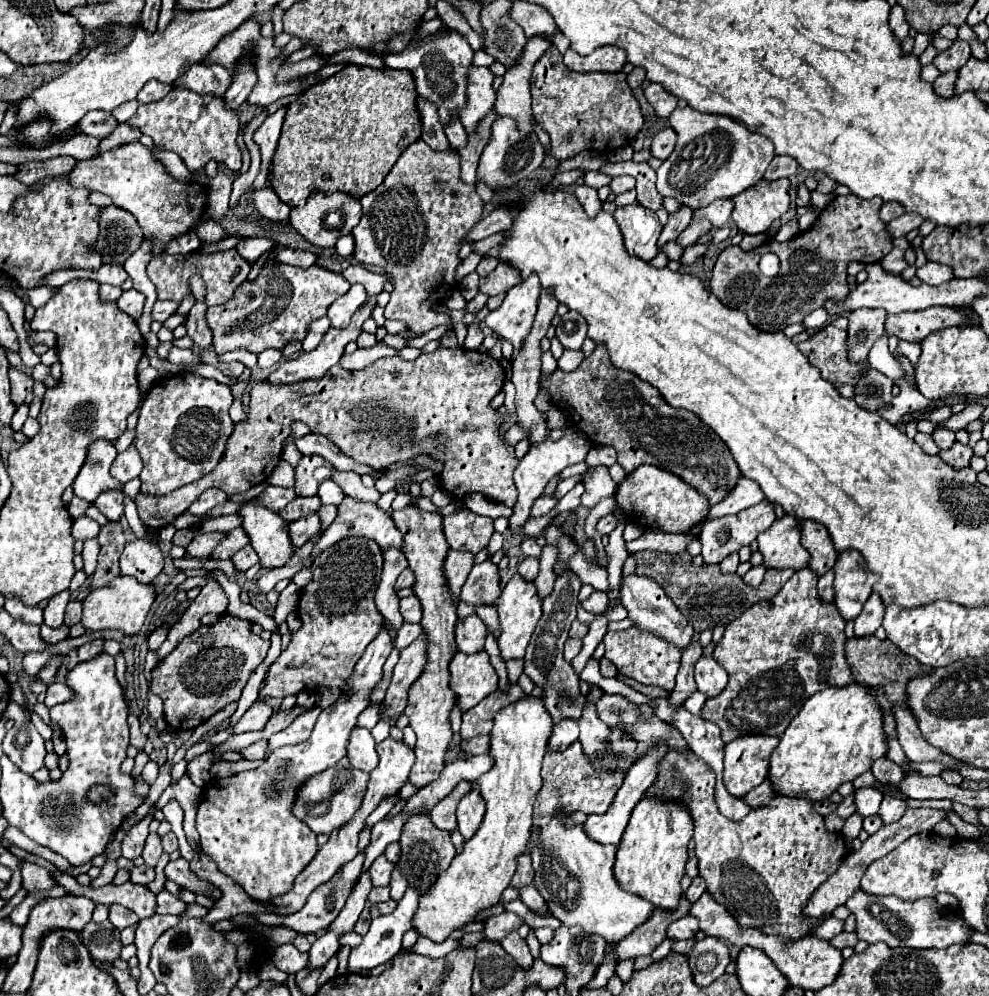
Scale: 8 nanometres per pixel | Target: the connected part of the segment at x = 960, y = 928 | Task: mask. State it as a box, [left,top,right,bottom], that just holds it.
[847,891,967,949]

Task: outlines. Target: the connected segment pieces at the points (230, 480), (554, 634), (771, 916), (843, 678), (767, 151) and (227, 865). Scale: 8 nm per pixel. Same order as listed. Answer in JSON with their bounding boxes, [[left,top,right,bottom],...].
[[135,349,517,529],[523,569,585,723],[649,749,845,943],[703,569,853,743],[657,107,775,209],[197,627,393,901]]

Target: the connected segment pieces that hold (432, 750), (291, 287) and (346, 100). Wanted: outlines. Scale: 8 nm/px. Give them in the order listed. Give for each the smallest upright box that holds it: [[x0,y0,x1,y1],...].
[[391,505,457,787],[207,261,349,355],[273,63,421,207]]

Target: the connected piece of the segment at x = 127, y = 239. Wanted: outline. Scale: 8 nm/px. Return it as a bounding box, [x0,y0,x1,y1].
[95,205,141,265]

